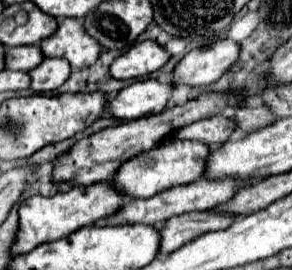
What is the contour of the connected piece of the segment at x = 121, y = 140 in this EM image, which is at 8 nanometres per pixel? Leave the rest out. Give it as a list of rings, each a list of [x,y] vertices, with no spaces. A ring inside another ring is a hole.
[[[203,93],[199,99],[195,101],[187,101],[185,105],[177,105],[173,109],[165,109],[157,115],[147,115],[141,119],[133,119],[133,121],[125,121],[119,123],[115,127],[107,127],[99,133],[93,133],[85,139],[79,139],[67,153],[63,153],[61,157],[55,159],[53,163],[53,183],[71,183],[71,185],[93,185],[93,183],[105,183],[109,181],[117,169],[125,163],[125,159],[131,159],[135,155],[139,155],[141,151],[149,151],[155,145],[159,145],[161,141],[165,141],[169,135],[173,135],[175,131],[179,131],[185,125],[191,125],[203,117],[211,117],[217,111],[225,109],[225,107],[241,107],[239,97],[233,93],[227,95],[219,95],[219,93]]]

